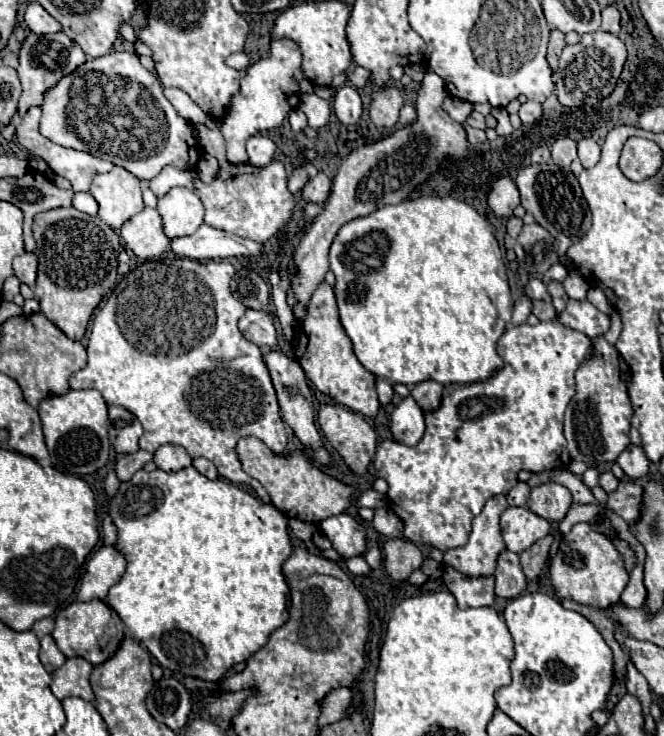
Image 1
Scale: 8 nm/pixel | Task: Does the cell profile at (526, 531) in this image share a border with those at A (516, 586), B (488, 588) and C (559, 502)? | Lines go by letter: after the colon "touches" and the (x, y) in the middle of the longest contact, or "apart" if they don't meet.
A: touches (512, 551)
B: apart
C: touches (539, 516)

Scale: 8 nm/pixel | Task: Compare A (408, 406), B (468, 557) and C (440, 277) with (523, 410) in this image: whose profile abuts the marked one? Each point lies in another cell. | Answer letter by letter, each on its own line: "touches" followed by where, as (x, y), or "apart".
A: touches (418, 441)
B: touches (472, 521)
C: touches (493, 374)

